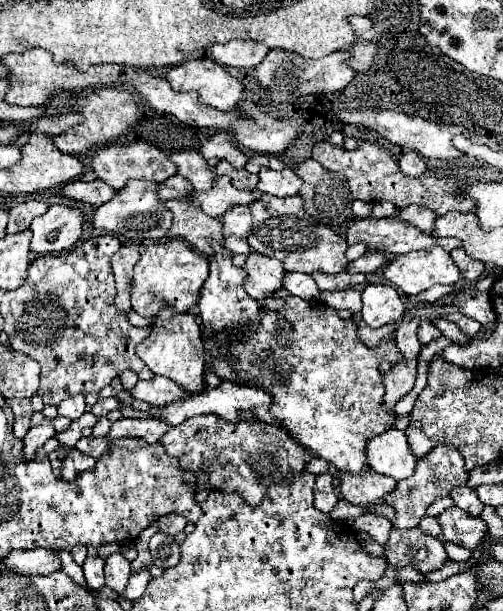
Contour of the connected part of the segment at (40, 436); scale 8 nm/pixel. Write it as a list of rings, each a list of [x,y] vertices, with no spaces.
[[[45,418],[41,424],[33,426],[33,428],[27,432],[27,436],[23,438],[23,442],[25,442],[23,456],[25,456],[27,460],[35,458],[37,450],[39,450],[49,438],[53,438],[53,436],[55,436],[55,428],[53,428],[53,424],[51,424],[51,418]]]

